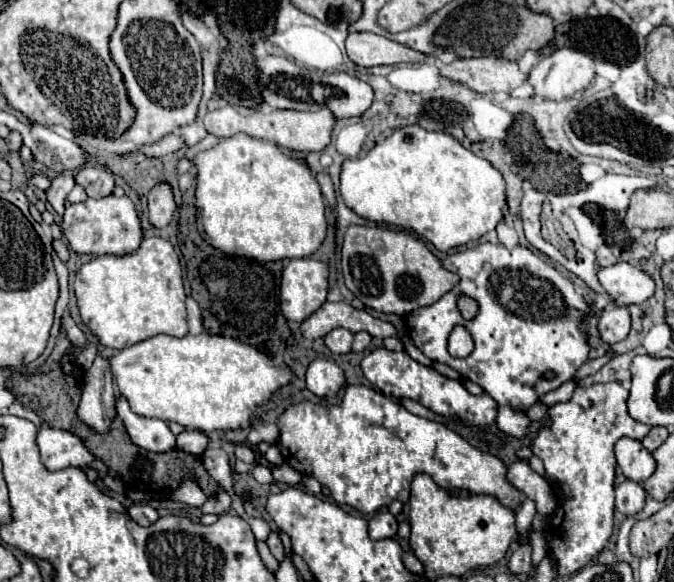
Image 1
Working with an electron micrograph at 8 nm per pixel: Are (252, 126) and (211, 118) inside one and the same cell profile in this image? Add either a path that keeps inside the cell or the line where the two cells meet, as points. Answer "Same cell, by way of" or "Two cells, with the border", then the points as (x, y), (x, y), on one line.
Same cell, by way of (233, 120)

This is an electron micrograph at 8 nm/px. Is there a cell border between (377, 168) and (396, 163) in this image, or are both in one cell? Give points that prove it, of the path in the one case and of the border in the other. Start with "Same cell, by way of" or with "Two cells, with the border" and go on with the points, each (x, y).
Same cell, by way of (386, 171)

